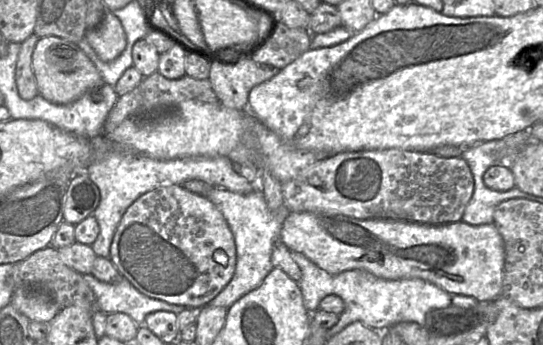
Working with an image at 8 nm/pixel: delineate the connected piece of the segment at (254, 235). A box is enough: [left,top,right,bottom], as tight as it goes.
[207,187,291,309]

